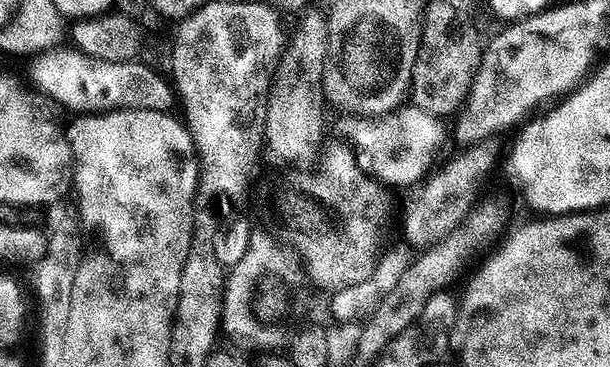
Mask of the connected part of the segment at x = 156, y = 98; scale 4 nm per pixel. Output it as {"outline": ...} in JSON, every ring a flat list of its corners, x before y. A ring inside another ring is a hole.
{"outline":[[59,45,35,54,29,82,33,88,73,114,101,114,110,110,169,112,176,95,165,81,142,61,110,62,81,52,75,47],[67,46,67,47,66,47]]}

